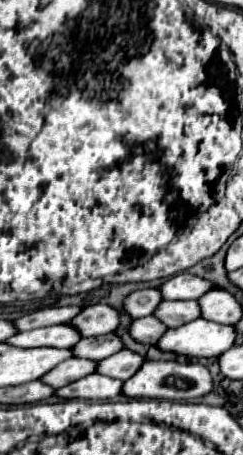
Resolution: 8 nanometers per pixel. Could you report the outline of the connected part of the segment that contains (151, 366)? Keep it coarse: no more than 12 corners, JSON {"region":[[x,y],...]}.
{"region":[[145,361],[121,393],[185,401],[213,379],[199,363]]}

